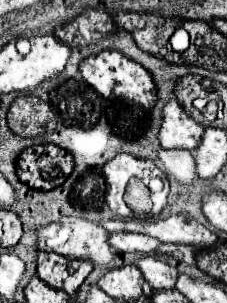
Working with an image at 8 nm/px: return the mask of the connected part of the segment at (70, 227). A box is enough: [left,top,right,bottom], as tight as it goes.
[38,218,116,268]

